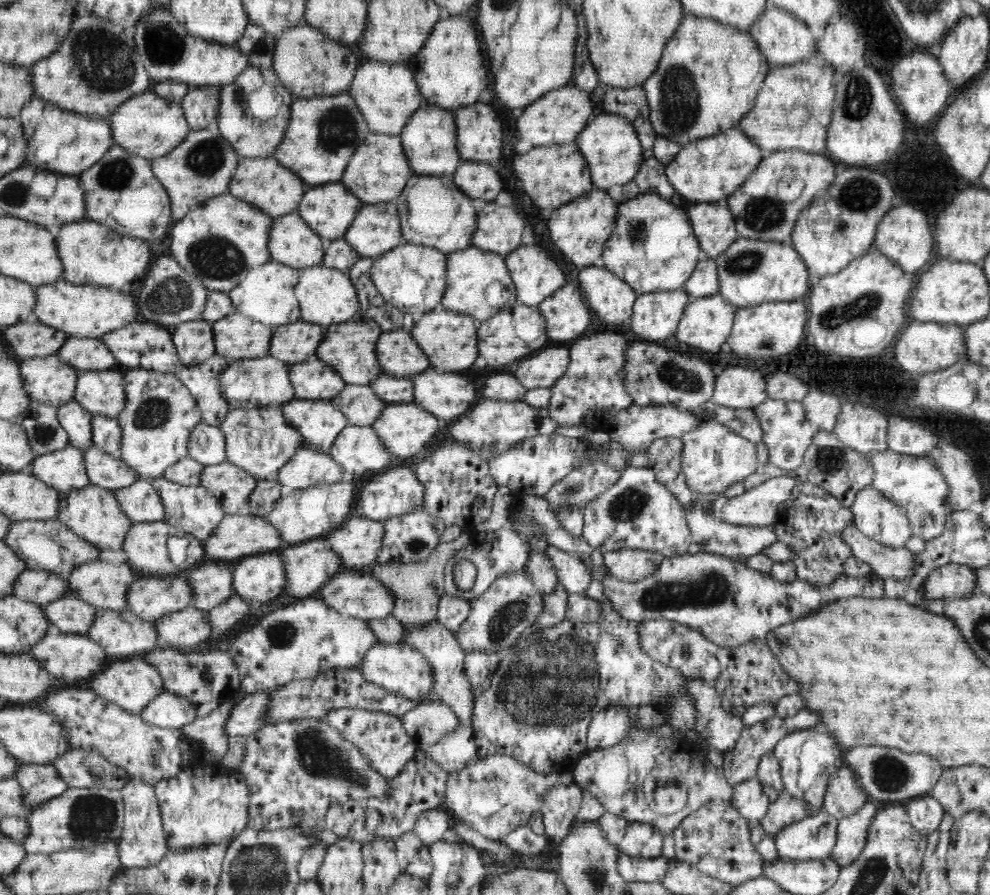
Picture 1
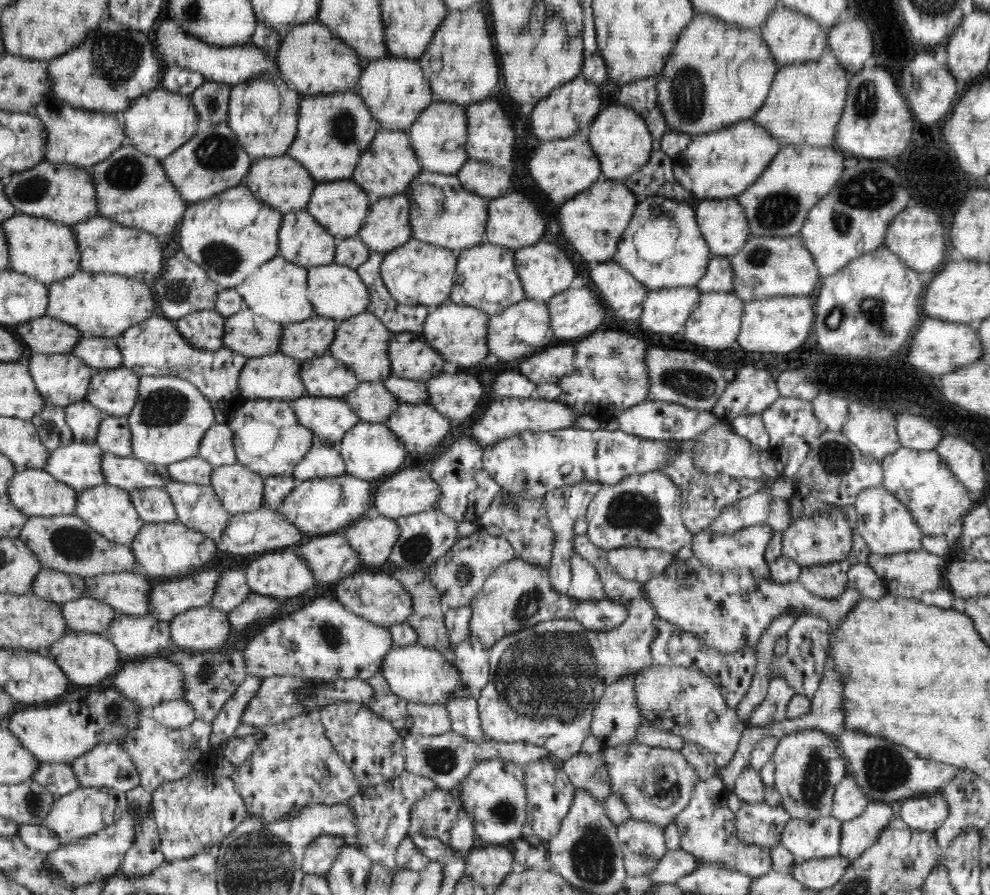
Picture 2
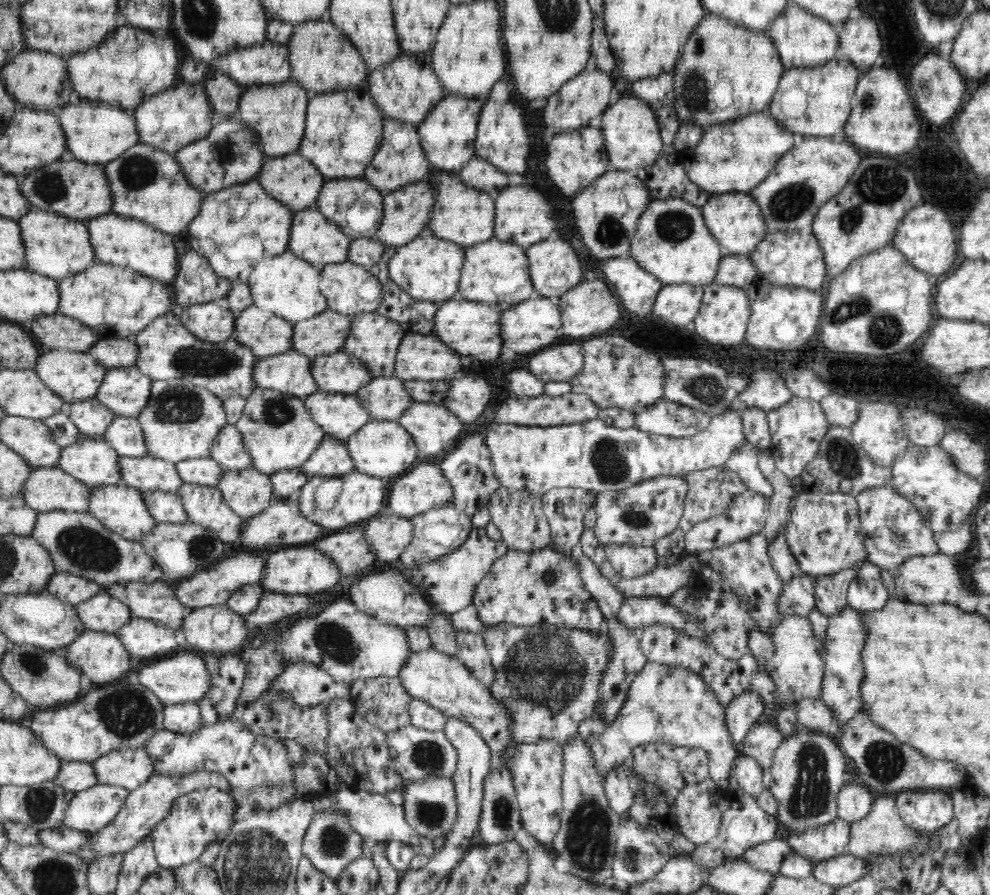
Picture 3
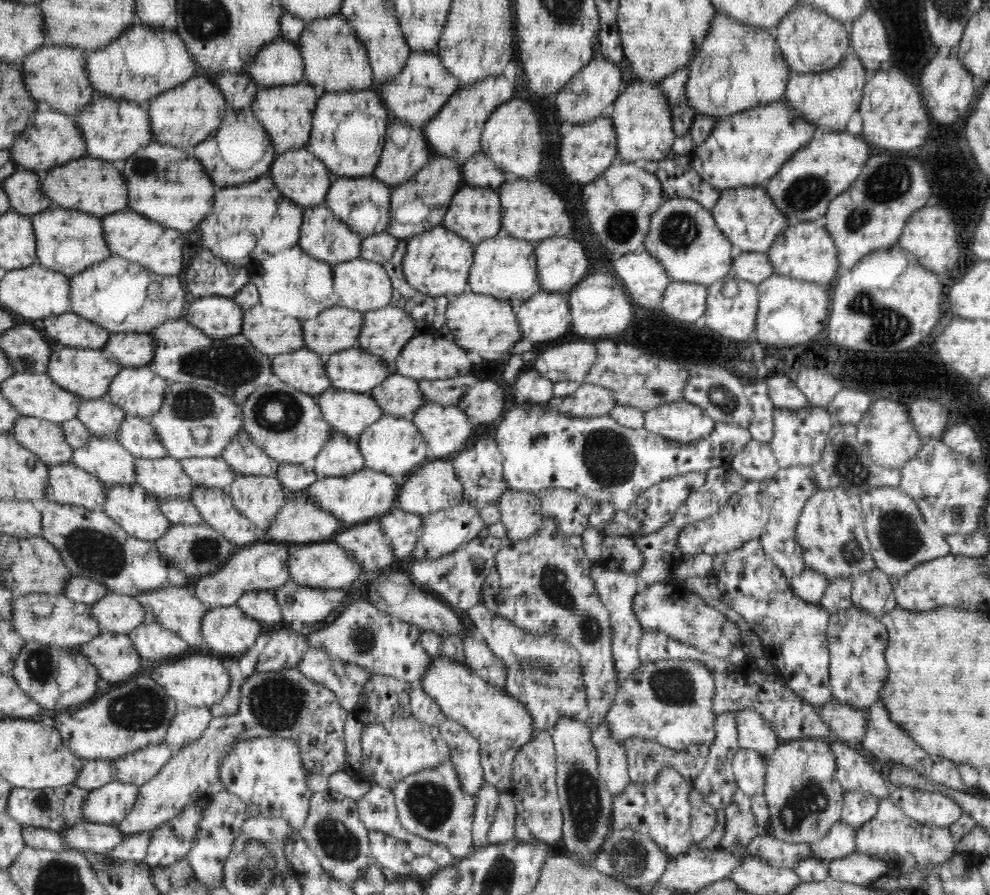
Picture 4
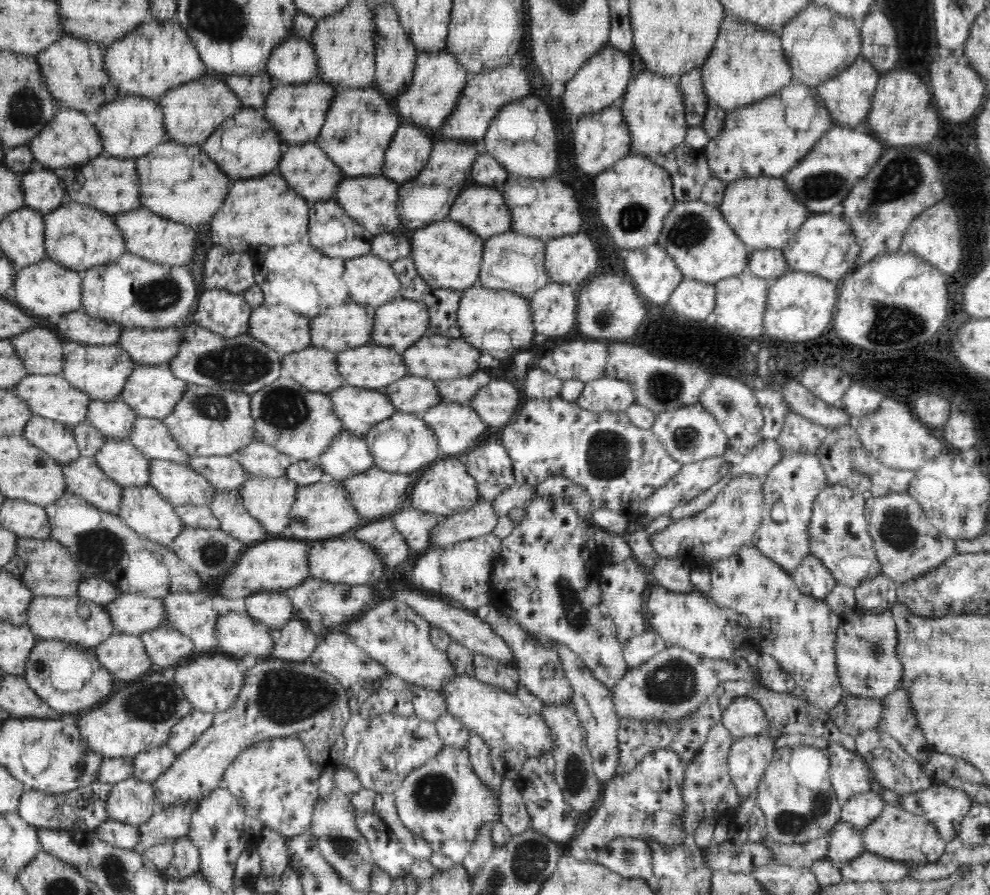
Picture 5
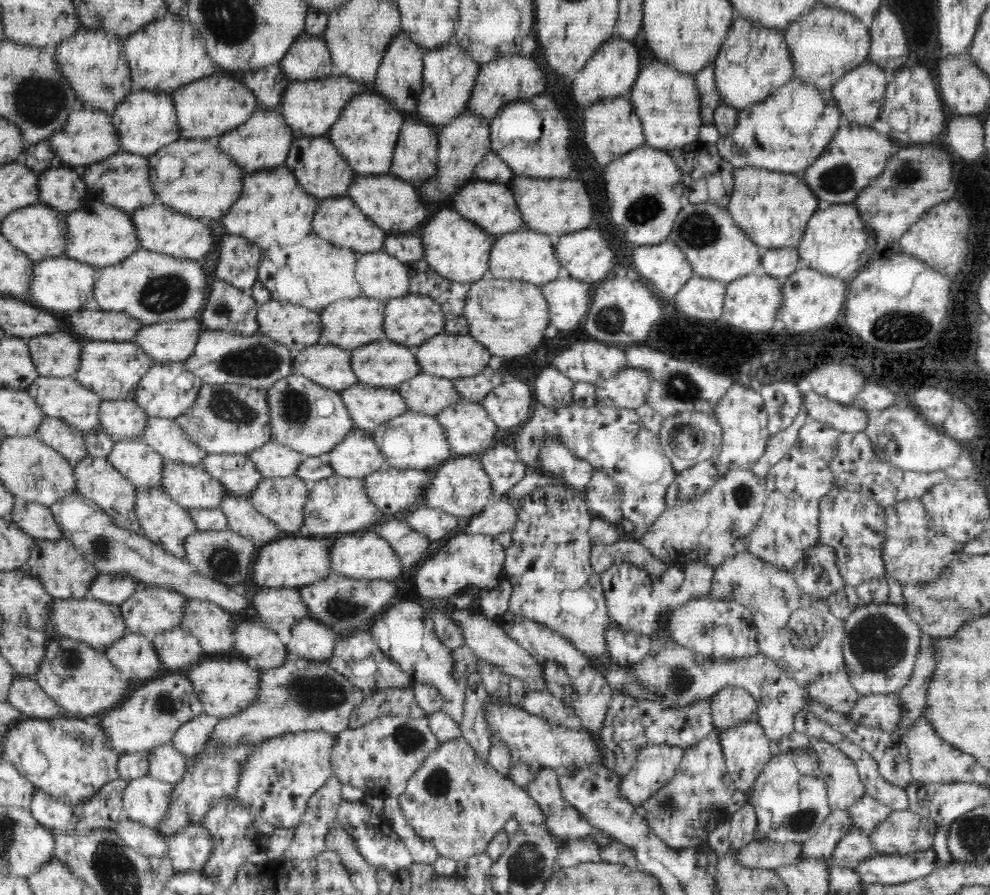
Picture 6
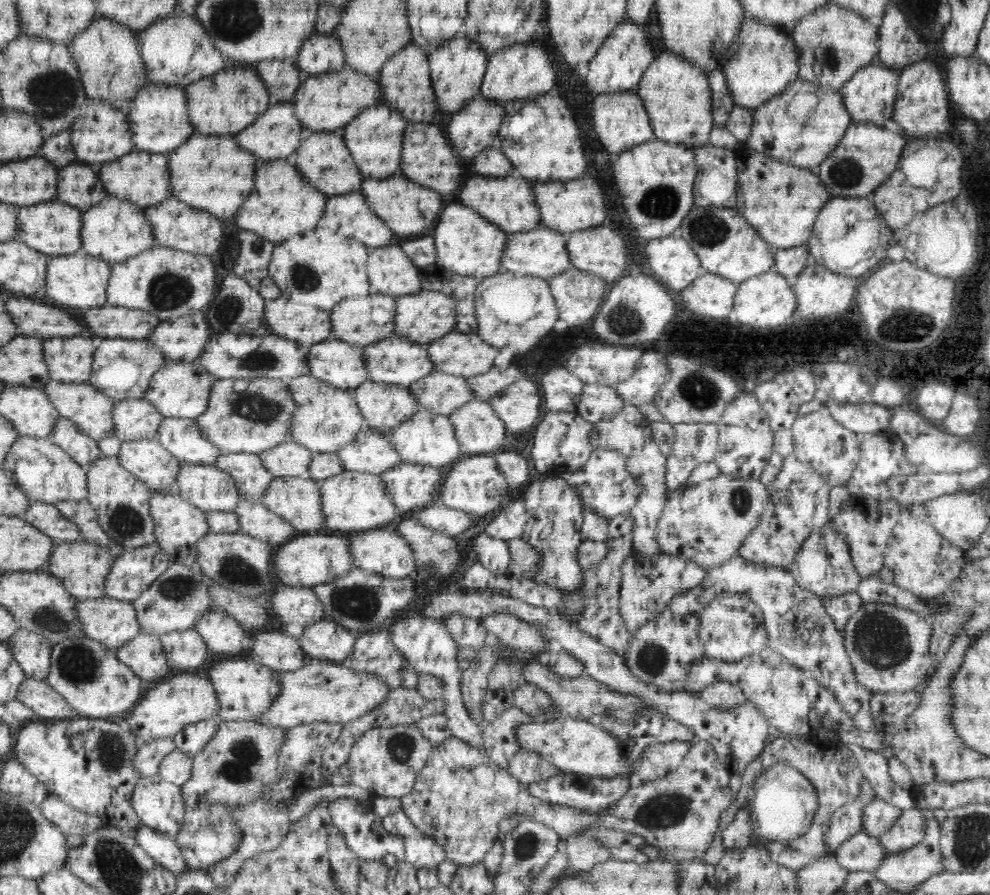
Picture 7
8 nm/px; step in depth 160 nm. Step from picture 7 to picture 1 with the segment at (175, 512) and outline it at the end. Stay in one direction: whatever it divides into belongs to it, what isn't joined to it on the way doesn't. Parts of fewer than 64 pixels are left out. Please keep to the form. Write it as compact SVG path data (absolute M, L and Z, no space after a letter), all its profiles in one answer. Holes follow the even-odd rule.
M88 485L68 493L61 494L58 519L70 528L77 536L90 542L95 548L102 551L121 551L127 535L132 526L131 520L126 516L116 495L112 491Z

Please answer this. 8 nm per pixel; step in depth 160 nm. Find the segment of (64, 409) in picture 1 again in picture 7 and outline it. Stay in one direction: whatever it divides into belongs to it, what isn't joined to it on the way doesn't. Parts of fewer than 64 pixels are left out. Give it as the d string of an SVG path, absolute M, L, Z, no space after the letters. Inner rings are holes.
M145 398L116 401L112 410L114 434L122 441L156 438L164 417Z

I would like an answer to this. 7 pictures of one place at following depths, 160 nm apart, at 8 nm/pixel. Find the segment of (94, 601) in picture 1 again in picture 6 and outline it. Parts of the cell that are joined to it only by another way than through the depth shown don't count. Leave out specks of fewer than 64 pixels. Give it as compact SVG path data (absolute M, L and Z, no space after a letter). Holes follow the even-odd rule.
M188 598L180 626L200 641L204 653L233 650L234 615L209 601Z

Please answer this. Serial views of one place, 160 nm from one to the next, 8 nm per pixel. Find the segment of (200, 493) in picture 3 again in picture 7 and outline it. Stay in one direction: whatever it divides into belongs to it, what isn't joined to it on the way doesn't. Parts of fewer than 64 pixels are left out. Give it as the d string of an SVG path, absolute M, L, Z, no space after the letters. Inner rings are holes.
M242 498L234 512L238 516L242 534L262 540L270 546L282 546L295 537L295 529L287 520L268 510L260 499Z

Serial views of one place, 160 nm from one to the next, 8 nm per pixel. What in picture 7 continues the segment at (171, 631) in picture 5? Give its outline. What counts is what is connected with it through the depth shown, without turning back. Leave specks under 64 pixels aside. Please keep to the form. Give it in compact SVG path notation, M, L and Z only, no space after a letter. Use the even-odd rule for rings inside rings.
M194 629L160 635L160 642L169 664L176 669L200 668L210 655L202 635Z

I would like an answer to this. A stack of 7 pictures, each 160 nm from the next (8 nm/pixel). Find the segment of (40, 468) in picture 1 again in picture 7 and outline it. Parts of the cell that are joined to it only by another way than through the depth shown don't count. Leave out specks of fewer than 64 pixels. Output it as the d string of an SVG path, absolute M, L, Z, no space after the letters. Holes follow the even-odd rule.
M157 438L123 440L117 458L153 492L173 491L182 462L164 449Z

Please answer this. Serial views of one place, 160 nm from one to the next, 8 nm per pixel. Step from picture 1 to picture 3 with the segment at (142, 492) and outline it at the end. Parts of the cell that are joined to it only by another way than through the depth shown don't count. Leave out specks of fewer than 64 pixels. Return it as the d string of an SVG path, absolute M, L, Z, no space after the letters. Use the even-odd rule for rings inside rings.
M148 491L141 495L157 523L185 524L190 521L178 492Z

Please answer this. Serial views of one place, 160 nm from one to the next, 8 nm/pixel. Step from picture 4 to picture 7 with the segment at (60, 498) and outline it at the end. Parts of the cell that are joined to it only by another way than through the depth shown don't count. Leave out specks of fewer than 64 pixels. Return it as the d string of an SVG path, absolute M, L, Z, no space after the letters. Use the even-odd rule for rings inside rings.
M101 456L86 468L87 500L98 515L100 529L124 550L150 546L157 542L150 512L150 497L154 494L146 483L126 470L117 456Z

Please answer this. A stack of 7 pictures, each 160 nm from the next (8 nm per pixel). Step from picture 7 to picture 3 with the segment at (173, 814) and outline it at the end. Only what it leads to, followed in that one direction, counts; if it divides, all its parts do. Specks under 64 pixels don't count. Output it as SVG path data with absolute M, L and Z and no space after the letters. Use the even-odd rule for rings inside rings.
M100 783L74 793L62 824L78 831L96 833L116 818L129 793L121 786Z

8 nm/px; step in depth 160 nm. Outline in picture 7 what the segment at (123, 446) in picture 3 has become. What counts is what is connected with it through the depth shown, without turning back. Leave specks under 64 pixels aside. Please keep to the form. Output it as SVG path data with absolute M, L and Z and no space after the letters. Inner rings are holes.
M164 417L156 438L182 463L214 465L222 455L216 445L204 438L196 419Z

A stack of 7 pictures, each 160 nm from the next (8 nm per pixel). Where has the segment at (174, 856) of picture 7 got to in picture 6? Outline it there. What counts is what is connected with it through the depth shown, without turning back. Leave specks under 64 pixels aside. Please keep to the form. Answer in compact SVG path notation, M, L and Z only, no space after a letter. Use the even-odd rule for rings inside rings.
M124 816L119 819L114 830L126 846L133 848L141 855L169 857L166 839L157 829L144 826Z

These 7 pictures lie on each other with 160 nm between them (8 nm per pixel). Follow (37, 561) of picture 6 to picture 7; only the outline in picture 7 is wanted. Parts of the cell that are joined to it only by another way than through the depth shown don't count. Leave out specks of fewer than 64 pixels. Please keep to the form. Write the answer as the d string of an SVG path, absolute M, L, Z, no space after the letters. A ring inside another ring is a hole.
M86 540L73 541L72 543L55 542L53 554L50 554L46 565L40 570L58 578L70 596L78 600L94 599L106 596L106 576L114 565L115 558L107 548L101 548Z

